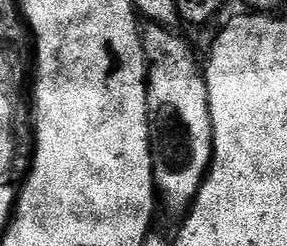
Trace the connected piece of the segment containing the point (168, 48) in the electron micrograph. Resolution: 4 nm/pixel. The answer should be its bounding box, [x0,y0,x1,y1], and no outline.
[143,24,213,214]

